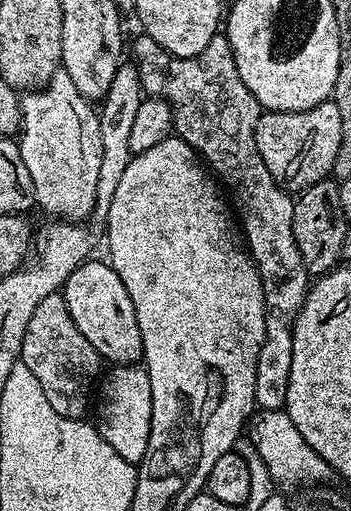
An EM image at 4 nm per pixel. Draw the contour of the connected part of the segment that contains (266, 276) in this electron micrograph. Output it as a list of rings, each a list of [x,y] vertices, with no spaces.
[[[143,34],[131,41],[131,59],[140,75],[140,84],[149,97],[164,100],[172,107],[175,135],[187,142],[218,177],[230,197],[239,227],[260,271],[264,291],[266,338],[258,358],[256,403],[265,413],[279,413],[290,386],[290,358],[294,354],[294,326],[308,296],[310,277],[294,242],[294,200],[266,170],[256,149],[256,127],[260,103],[246,90],[234,62],[227,35],[210,38],[202,54],[190,58],[172,56],[154,38]]]

